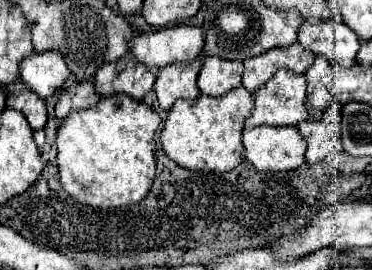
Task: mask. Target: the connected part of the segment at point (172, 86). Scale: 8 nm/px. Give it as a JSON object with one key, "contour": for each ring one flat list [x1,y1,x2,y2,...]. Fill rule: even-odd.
{"contour":[[198,56,190,64,170,64,158,70,154,90,158,96,160,108,170,110,178,98,196,100,200,96,196,78,198,78,202,62,204,62,204,56]]}

